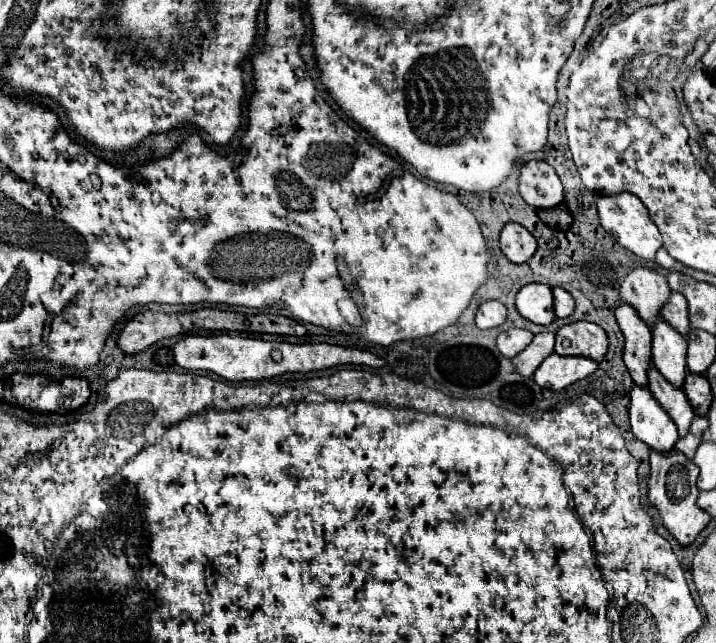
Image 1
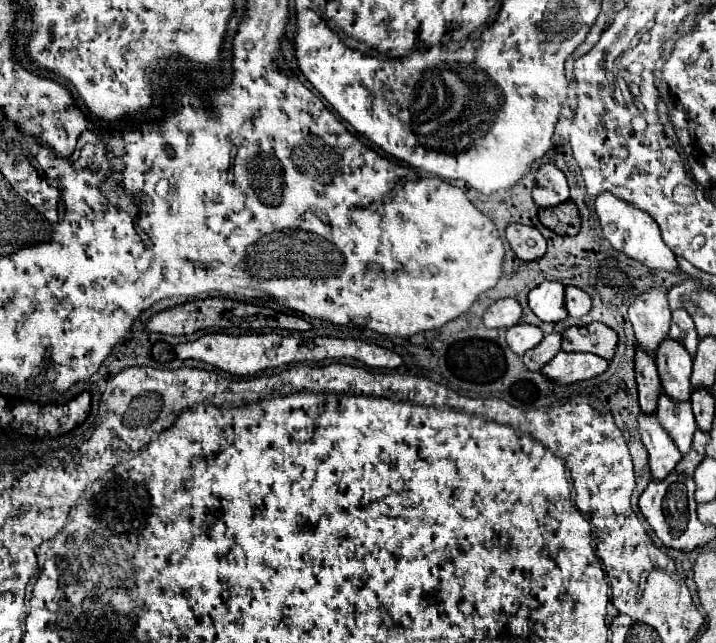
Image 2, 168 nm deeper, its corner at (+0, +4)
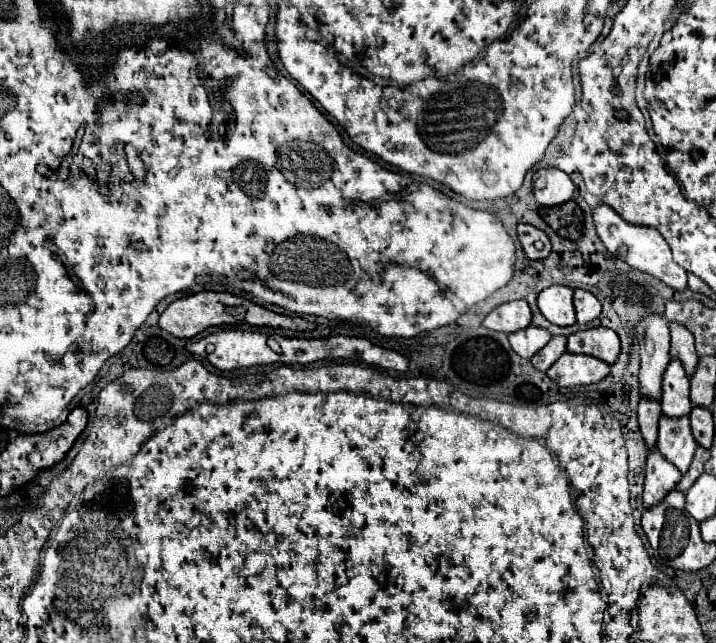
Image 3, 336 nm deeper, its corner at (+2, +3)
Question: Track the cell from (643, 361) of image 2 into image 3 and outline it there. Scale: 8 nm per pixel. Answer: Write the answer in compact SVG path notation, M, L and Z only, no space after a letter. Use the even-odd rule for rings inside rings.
M641 399L637 411L639 411L639 429L643 433L645 445L647 445L647 449L655 449L657 447L657 423L661 417L661 405L657 401Z

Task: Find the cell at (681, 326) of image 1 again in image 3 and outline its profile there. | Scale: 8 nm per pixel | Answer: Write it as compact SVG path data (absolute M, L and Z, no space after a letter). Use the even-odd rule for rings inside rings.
M669 323L669 331L671 331L671 357L681 361L687 377L691 377L699 363L699 355L693 345L693 335L683 325L673 323Z

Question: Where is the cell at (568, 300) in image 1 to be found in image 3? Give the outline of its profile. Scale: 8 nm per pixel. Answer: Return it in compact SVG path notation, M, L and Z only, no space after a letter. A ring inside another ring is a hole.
M577 289L573 301L575 301L575 311L577 311L579 323L591 323L595 317L599 317L601 303L597 301L597 297L593 293Z

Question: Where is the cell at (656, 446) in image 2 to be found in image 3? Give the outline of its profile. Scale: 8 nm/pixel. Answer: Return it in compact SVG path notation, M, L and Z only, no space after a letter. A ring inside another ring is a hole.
M657 449L649 451L647 469L645 469L645 489L643 489L643 507L651 509L651 505L661 503L665 495L681 481L681 471L675 465L669 465Z

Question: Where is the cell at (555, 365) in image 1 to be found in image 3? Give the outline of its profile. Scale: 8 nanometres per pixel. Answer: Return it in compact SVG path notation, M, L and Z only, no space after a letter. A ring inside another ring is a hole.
M563 353L555 365L547 371L547 375L559 387L573 387L573 385L591 385L599 383L603 377L609 375L609 365L601 359L589 355L573 355Z

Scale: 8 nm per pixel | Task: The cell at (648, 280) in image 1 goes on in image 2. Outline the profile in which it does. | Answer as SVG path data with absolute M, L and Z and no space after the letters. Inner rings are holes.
M659 286L647 288L627 310L635 330L635 338L641 348L655 352L659 340L665 340L671 324L671 308L667 302L667 290Z

